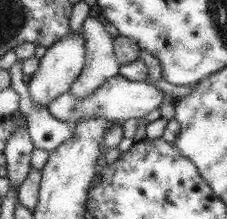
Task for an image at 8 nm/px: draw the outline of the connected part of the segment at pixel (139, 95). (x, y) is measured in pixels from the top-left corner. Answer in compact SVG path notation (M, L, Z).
M118 74L89 97L79 99L71 93L64 94L53 99L48 104L48 108L56 119L76 126L81 119L104 118L115 122L123 122L126 119L142 119L142 117L150 115L152 111L160 110L165 101L173 101L173 98L164 93L162 89L158 89L156 85L151 85L146 81L130 81L122 74Z

